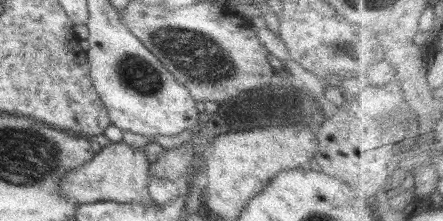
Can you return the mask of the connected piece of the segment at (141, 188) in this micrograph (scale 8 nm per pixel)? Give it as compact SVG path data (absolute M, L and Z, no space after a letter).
M124 141L113 143L103 148L101 152L84 165L72 169L64 177L60 177L58 188L62 194L74 204L100 203L112 201L120 204L136 202L136 204L156 205L149 193L149 166L144 151L133 150Z

